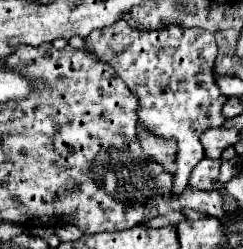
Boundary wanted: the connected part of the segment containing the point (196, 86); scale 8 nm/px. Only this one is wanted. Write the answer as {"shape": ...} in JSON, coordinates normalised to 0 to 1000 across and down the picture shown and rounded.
{"shape":[[[494,80],[494,88],[461,96],[461,104],[444,104],[444,112],[387,120],[387,129],[354,153],[354,185],[346,185],[346,193],[354,193],[354,201],[387,201],[387,217],[403,225],[412,249],[453,257],[453,265],[477,281],[477,297],[510,321],[510,337],[535,353],[535,369],[576,402],[576,418],[568,418],[568,474],[576,474],[576,498],[593,498],[626,538],[650,538],[650,546],[667,546],[667,554],[708,554],[708,562],[733,570],[733,635],[724,635],[724,667],[733,667],[733,683],[716,691],[708,787],[749,779],[749,771],[765,763],[765,747],[774,747],[774,707],[782,707],[782,691],[790,691],[798,667],[840,635],[840,602],[831,602],[831,578],[823,578],[823,538],[848,530],[856,514],[914,506],[914,490],[922,490],[922,474],[914,474],[914,426],[922,426],[922,410],[930,410],[930,386],[897,361],[897,337],[889,337],[881,305],[872,305],[872,257],[881,257],[881,233],[889,233],[889,169],[881,169],[881,145],[872,145],[856,120],[831,120],[831,112],[757,112],[757,104],[691,104],[691,112],[667,112],[667,120],[576,129],[576,120],[535,112],[535,104],[519,96],[519,80]]]}

